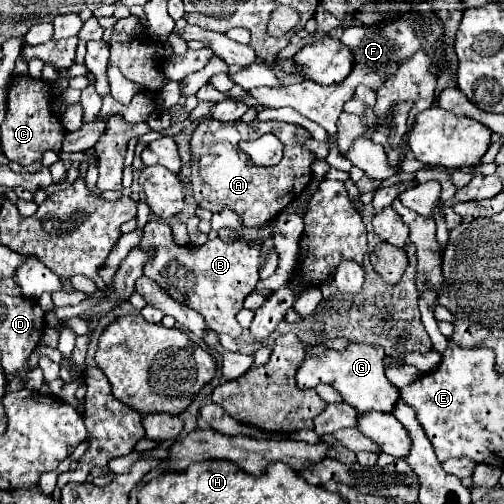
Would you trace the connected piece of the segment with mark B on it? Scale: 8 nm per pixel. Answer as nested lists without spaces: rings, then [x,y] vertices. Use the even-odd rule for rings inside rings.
[[[155,218],[143,228],[143,238],[137,246],[145,252],[153,252],[153,258],[143,266],[143,274],[163,286],[169,296],[197,310],[205,318],[205,324],[217,334],[237,338],[243,332],[235,316],[243,308],[245,296],[253,292],[259,282],[259,262],[263,258],[261,244],[251,244],[249,240],[223,242],[215,238],[202,246],[179,246],[173,240],[171,226]]]

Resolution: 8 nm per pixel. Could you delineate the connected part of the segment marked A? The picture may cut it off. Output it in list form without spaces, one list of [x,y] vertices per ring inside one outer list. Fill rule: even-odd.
[[[213,118],[203,120],[191,138],[191,184],[193,198],[201,208],[209,208],[211,212],[221,212],[223,208],[235,210],[247,228],[261,226],[275,218],[285,206],[289,206],[311,182],[311,162],[315,154],[303,146],[303,140],[311,140],[311,134],[297,124],[287,122],[219,122]],[[265,132],[283,138],[285,154],[281,164],[273,168],[255,166],[245,152],[239,150],[239,140],[255,140]]]

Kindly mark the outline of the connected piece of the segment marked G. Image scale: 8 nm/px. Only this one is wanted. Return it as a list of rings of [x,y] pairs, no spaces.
[[[349,344],[345,352],[335,352],[333,348],[313,346],[307,354],[303,366],[297,374],[299,388],[315,388],[317,384],[331,384],[337,392],[341,392],[343,400],[351,406],[355,404],[361,412],[393,412],[399,400],[399,388],[389,382],[385,376],[385,352],[379,346],[367,344]]]

